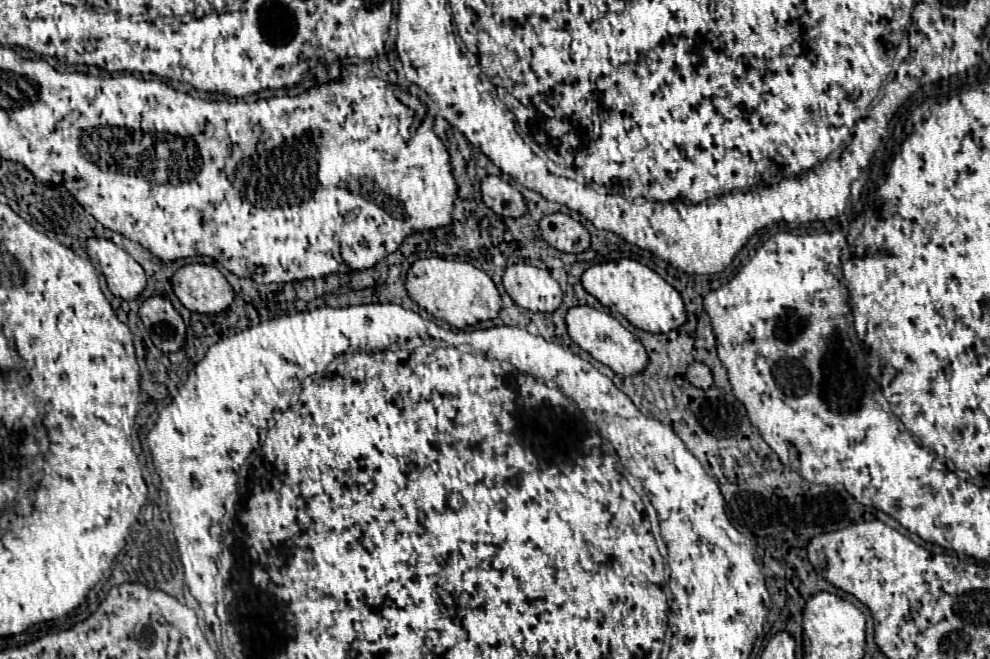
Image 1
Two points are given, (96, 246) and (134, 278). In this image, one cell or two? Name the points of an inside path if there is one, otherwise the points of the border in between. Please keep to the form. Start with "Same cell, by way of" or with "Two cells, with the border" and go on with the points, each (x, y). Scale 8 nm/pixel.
Same cell, by way of (116, 264), (132, 279)

